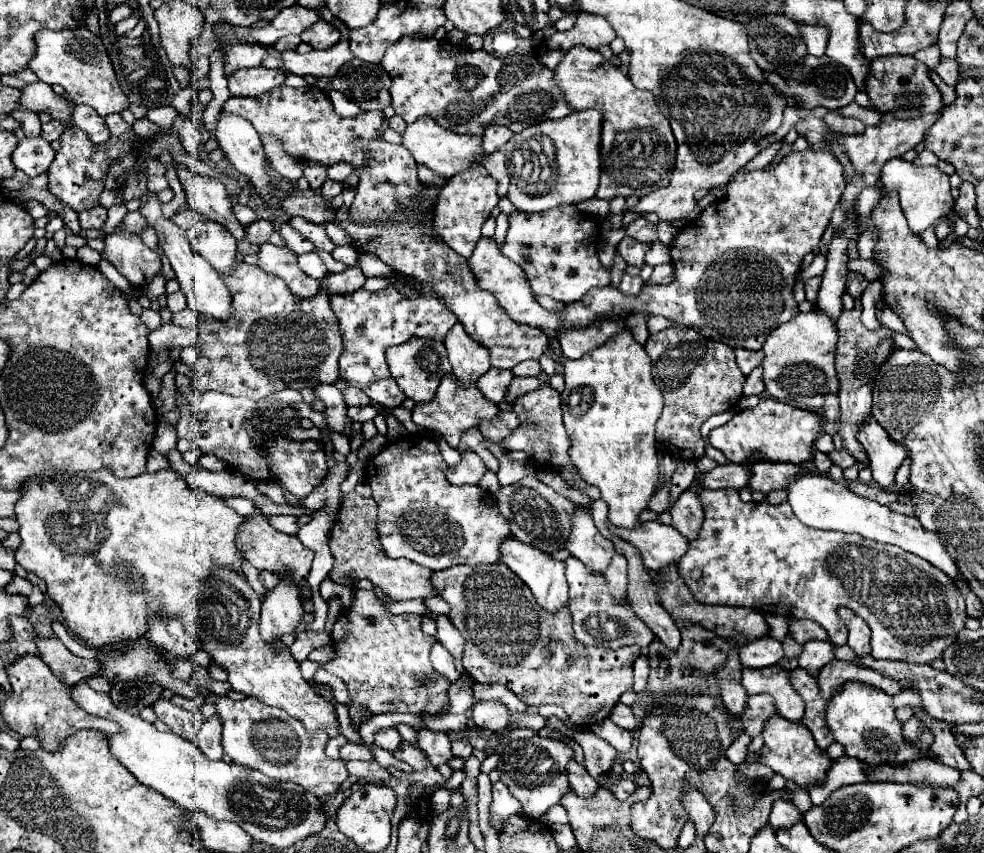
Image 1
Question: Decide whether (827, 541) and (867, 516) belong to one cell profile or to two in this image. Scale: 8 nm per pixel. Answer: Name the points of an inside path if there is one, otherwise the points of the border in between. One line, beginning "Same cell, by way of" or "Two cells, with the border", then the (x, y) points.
Two cells, with the border (796, 517), (802, 521), (802, 524), (812, 528), (856, 533), (864, 538), (875, 540), (877, 543), (891, 544), (893, 547)

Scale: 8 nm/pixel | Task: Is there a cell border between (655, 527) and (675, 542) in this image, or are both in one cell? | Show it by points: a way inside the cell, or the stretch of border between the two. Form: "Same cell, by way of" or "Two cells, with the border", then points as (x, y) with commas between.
Same cell, by way of (664, 535)

